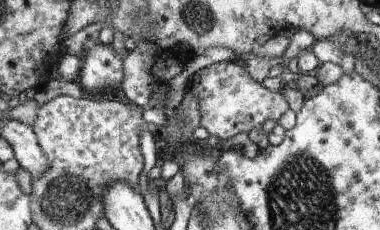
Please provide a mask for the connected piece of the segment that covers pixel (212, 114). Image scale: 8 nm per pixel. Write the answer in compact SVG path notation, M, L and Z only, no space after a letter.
M240 60L214 63L205 67L200 76L197 72L193 74L186 85L192 95L198 98L200 126L221 140L229 140L241 132L249 133L267 120L278 121L289 108L281 90L265 90L265 86L255 82L239 63Z

